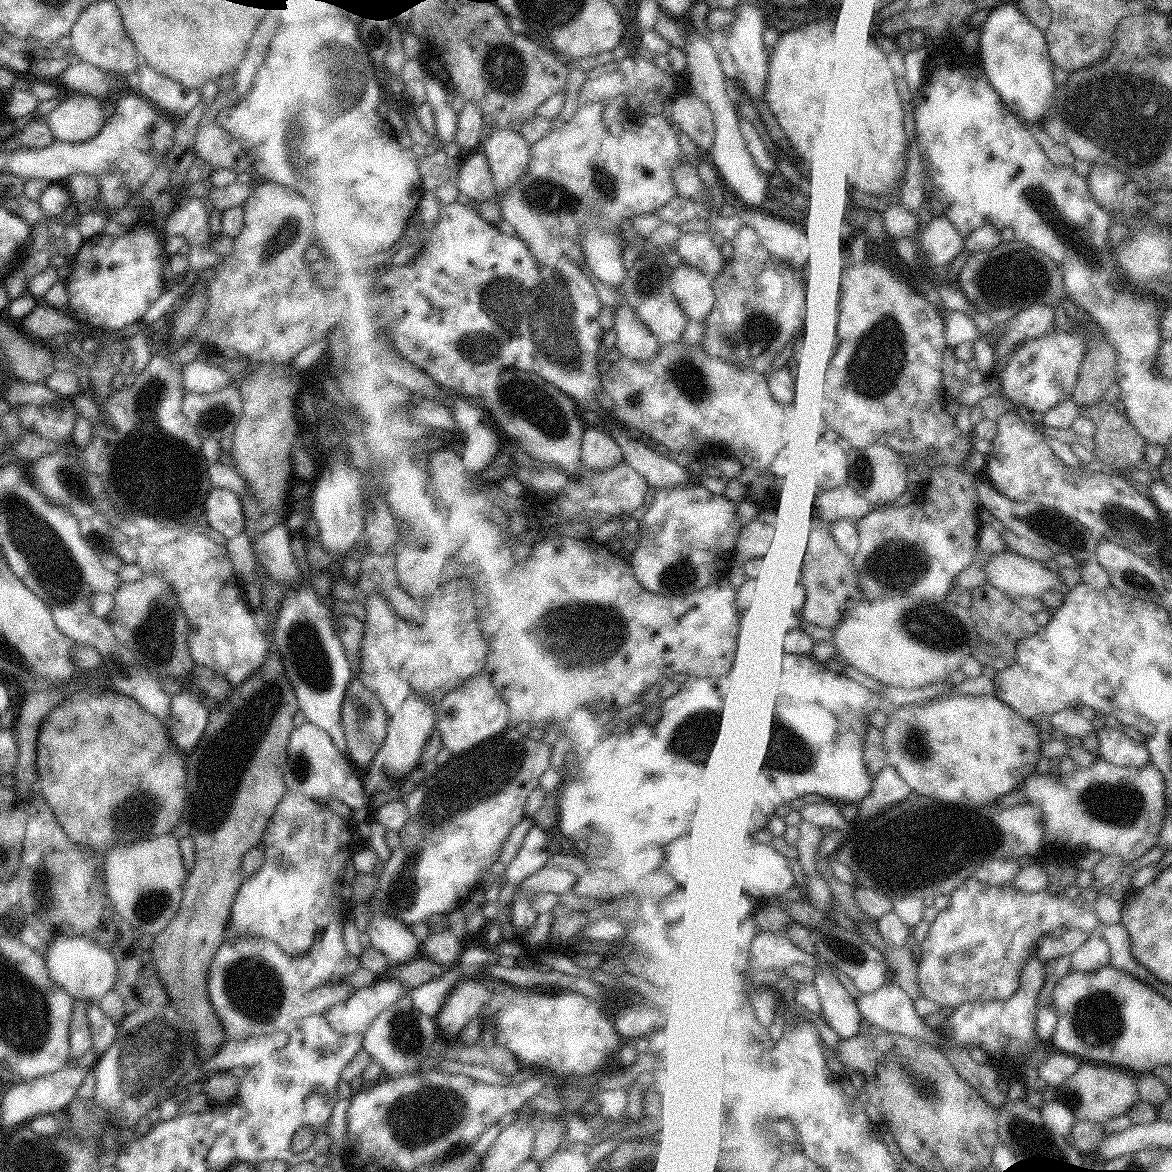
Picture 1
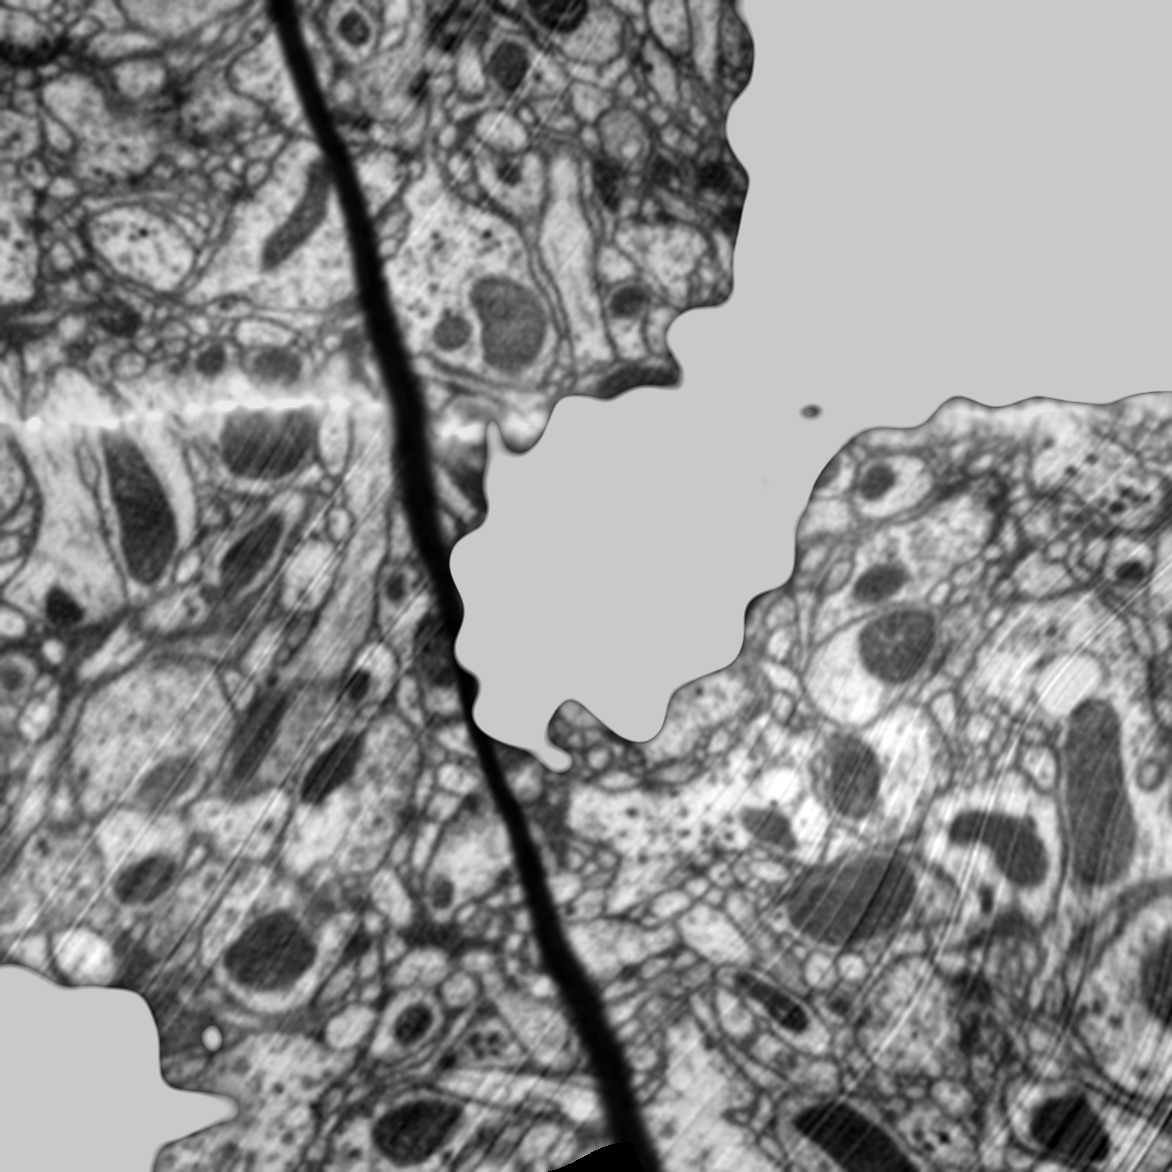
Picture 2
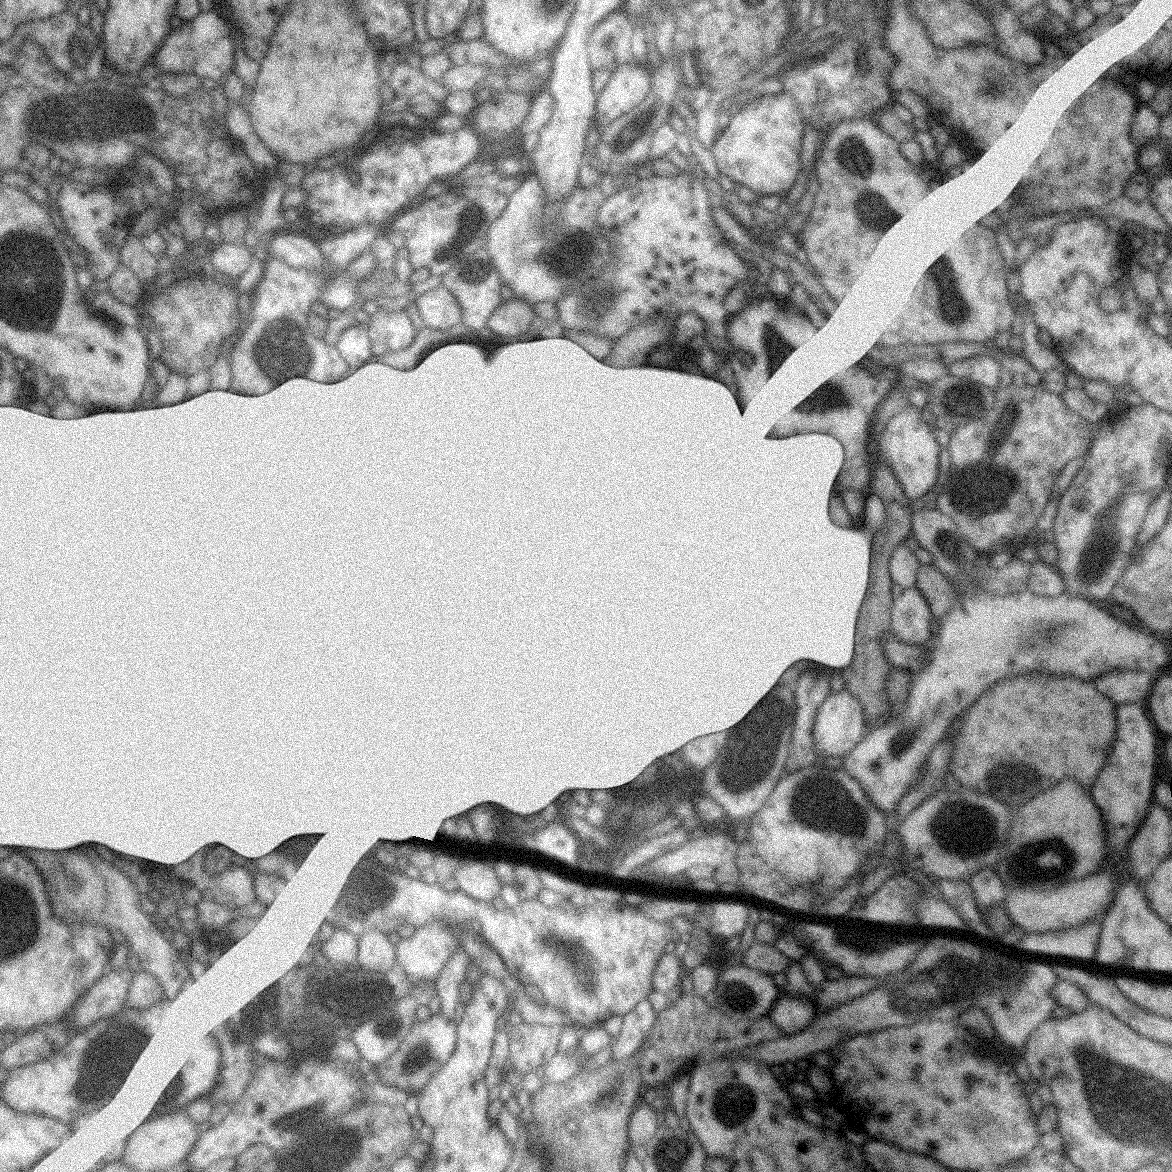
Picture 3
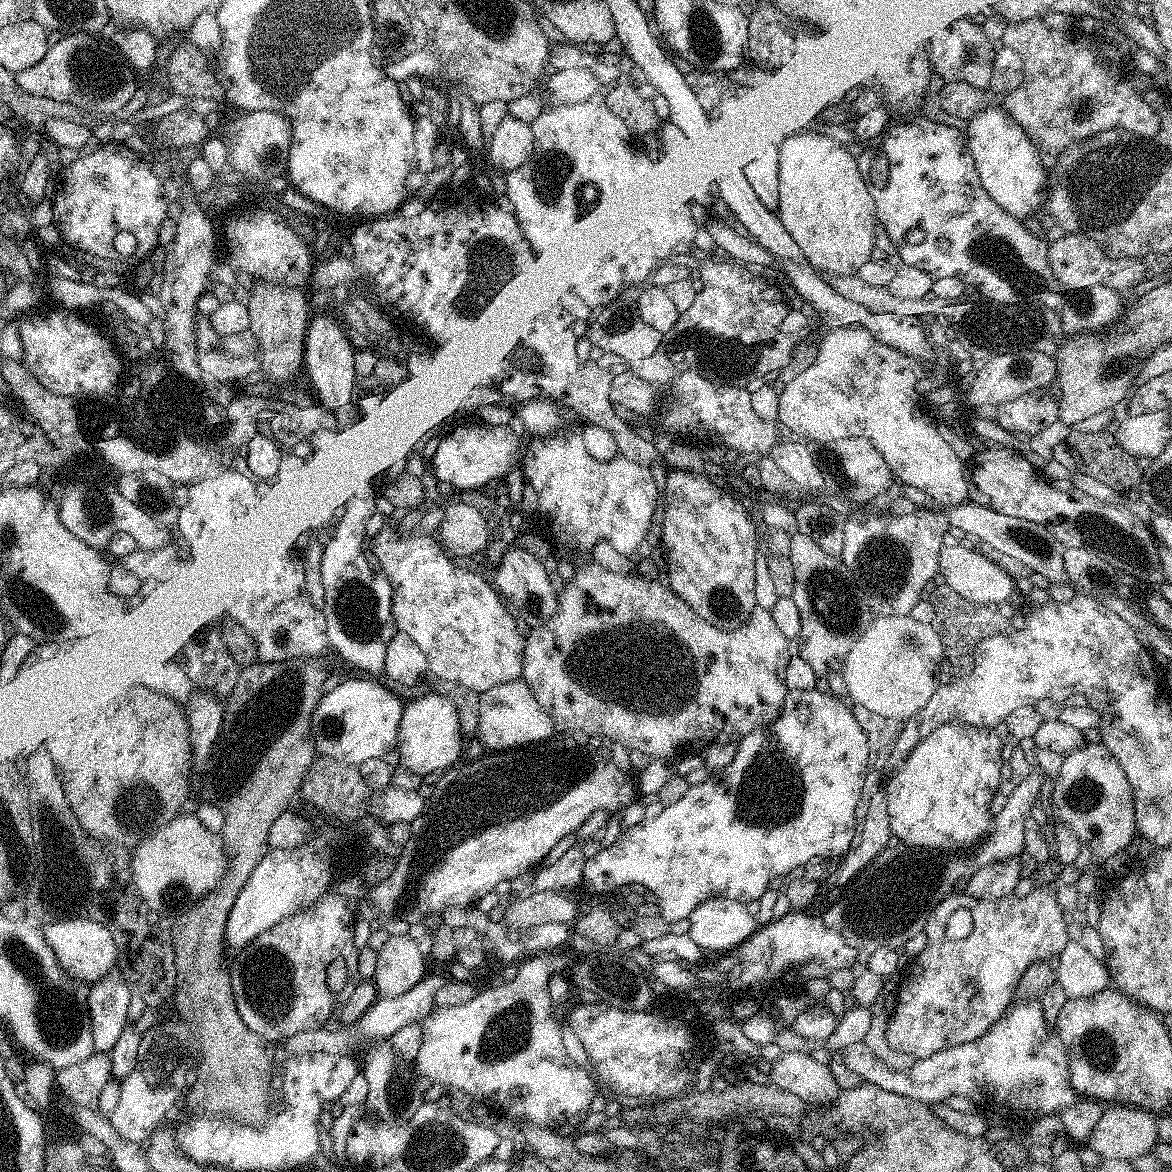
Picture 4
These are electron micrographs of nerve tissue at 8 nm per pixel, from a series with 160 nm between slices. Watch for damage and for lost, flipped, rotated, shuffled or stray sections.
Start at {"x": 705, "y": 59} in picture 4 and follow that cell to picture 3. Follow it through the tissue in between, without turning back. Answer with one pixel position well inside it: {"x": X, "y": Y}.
{"x": 448, "y": 3}

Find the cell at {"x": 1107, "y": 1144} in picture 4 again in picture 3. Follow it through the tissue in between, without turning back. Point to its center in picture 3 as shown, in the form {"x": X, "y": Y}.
{"x": 156, "y": 1145}

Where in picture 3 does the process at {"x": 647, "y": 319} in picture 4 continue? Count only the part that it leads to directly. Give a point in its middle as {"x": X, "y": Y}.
{"x": 436, "y": 307}

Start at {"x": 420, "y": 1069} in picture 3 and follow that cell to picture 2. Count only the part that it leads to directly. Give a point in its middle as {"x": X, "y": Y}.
{"x": 823, "y": 1076}

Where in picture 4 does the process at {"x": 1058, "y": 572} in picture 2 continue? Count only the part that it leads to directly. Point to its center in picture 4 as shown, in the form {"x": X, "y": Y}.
{"x": 971, "y": 574}

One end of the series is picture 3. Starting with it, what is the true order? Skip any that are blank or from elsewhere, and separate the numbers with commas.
3, 2, 1, 4

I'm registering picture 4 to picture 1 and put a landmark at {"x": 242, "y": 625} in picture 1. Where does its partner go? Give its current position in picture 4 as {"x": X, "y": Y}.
{"x": 296, "y": 593}

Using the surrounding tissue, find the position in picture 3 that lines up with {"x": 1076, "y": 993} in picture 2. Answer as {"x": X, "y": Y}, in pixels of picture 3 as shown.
{"x": 96, "y": 920}

